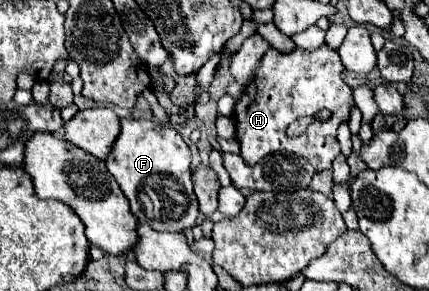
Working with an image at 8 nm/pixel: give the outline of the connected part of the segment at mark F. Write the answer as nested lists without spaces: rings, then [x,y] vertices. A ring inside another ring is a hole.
[[[121,119],[119,139],[115,139],[105,157],[105,165],[129,199],[131,211],[139,223],[149,223],[155,231],[185,231],[197,225],[199,205],[191,185],[191,151],[177,129],[147,119]],[[155,195],[159,197],[157,201],[153,201]],[[165,199],[173,203],[173,209],[167,211],[161,207],[159,215],[159,201],[165,205]]]

